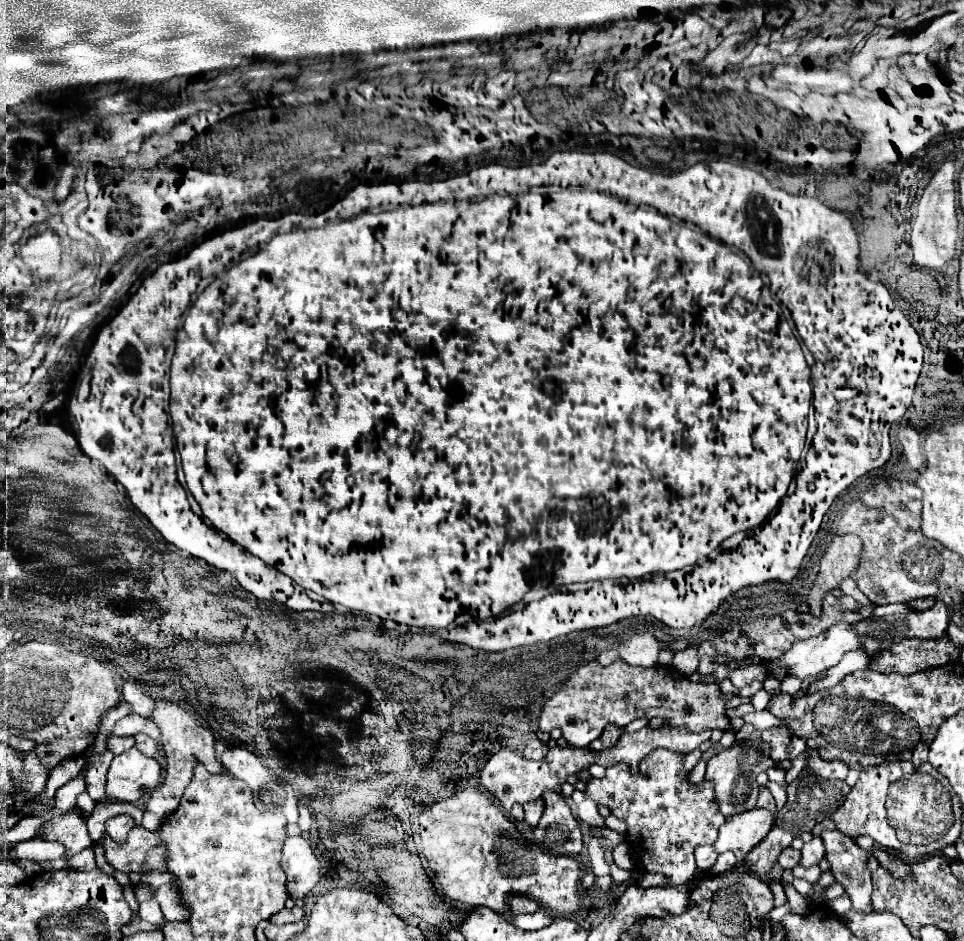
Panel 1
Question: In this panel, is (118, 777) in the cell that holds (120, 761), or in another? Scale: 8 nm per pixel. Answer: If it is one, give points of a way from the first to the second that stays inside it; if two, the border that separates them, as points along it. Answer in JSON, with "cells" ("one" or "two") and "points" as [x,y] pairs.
{"cells":"one","points":[[118,768]]}

